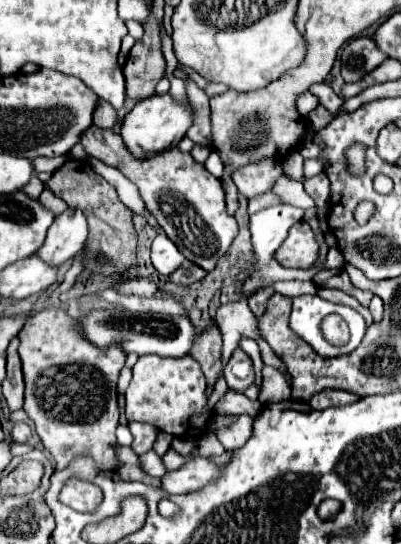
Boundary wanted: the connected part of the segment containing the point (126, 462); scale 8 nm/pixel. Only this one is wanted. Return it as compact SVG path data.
M117 444L117 446L115 446L115 454L117 454L117 468L115 468L115 472L117 472L123 480L159 486L159 478L151 478L151 476L147 476L147 474L139 468L139 458L137 458L137 454L135 454L131 448Z

